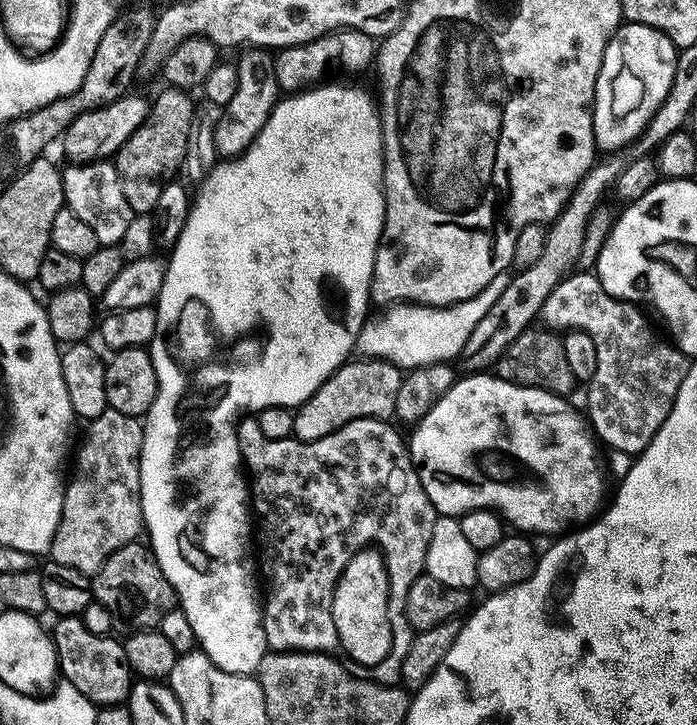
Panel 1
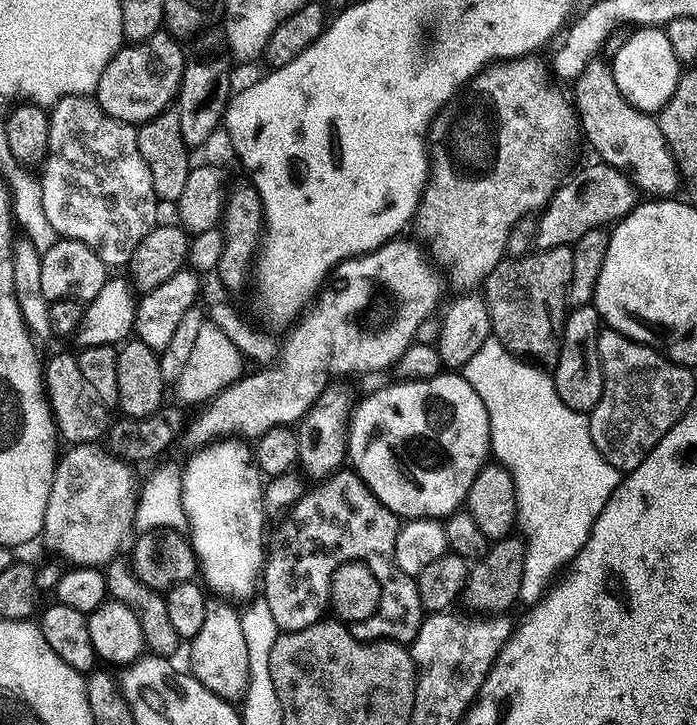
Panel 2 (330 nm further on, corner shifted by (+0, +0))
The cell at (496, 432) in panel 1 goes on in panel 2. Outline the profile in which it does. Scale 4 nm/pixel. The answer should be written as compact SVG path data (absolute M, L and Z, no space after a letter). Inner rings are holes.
M460 374L395 383L370 393L353 407L348 422L347 459L351 471L395 516L408 520L447 518L467 501L474 478L489 463L492 443L486 406L482 406L482 398L474 394L474 386Z

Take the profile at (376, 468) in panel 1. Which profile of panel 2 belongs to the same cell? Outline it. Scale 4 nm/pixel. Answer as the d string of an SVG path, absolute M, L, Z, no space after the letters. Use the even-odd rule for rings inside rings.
M351 470L336 472L317 488L316 492L307 491L288 513L262 569L262 598L274 613L274 622L278 622L281 632L297 632L325 619L327 612L324 611L329 611L332 599L332 575L343 564L359 562L371 570L374 578L378 578L380 605L370 618L351 625L353 634L360 640L387 638L410 642L416 636L426 613L418 598L415 579L396 567L396 539L402 527L401 517L395 516Z

